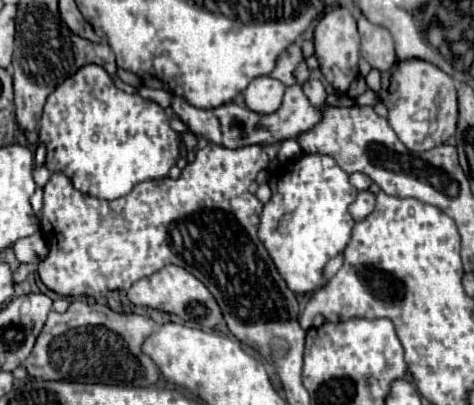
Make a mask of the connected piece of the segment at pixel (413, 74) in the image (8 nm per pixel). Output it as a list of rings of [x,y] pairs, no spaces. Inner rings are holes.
[[[401,60],[393,66],[389,88],[385,92],[383,104],[389,110],[389,124],[399,136],[399,140],[413,152],[431,150],[443,142],[447,142],[457,128],[457,90],[451,76],[447,76],[437,66],[425,60]],[[419,110],[429,110],[429,120],[413,120],[413,114]],[[437,122],[437,130],[429,132],[429,124]]]

